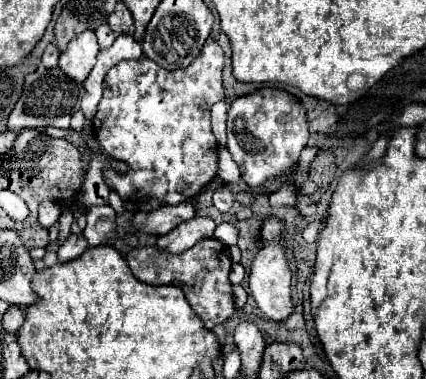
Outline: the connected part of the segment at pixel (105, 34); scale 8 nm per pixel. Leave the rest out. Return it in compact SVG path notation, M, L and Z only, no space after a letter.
M107 23L99 25L99 27L95 29L95 33L97 33L97 39L99 39L99 47L101 47L101 49L109 47L109 45L115 41L115 37L117 37L117 35L111 31L111 27L109 27Z

